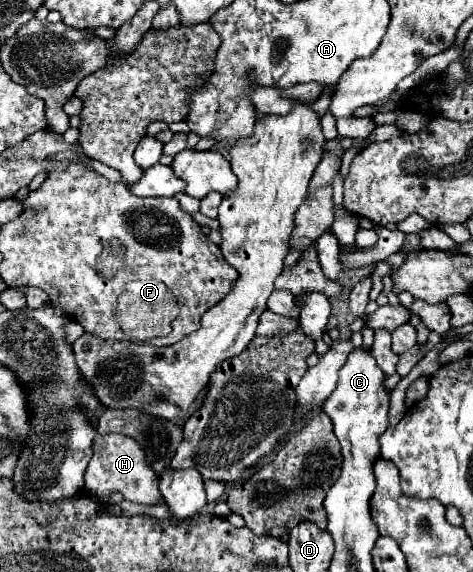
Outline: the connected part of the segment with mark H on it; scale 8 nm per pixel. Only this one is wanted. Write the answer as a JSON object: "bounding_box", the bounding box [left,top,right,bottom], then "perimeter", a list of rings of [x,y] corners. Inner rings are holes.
{"bounding_box":[85,433,163,505],"perimeter":[[[119,433],[95,437],[93,459],[85,471],[85,489],[97,499],[105,499],[111,493],[121,493],[123,499],[131,503],[143,503],[143,505],[163,503],[159,491],[159,477],[147,463],[145,451],[135,439]]]}

